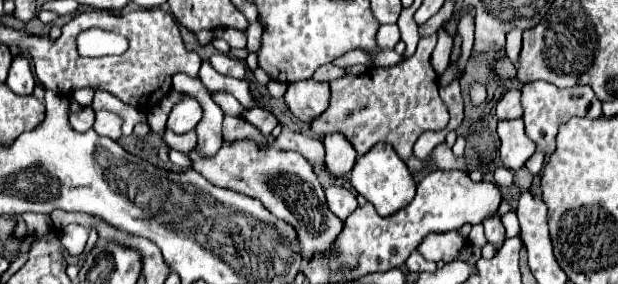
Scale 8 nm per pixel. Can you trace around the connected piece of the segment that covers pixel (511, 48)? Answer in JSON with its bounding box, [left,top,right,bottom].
[504,31,522,63]

